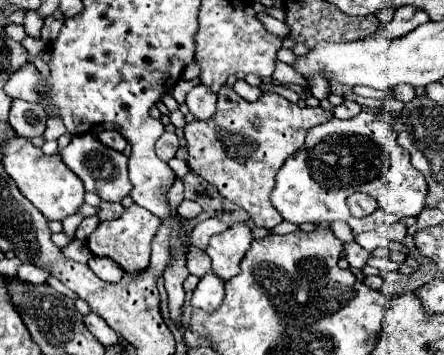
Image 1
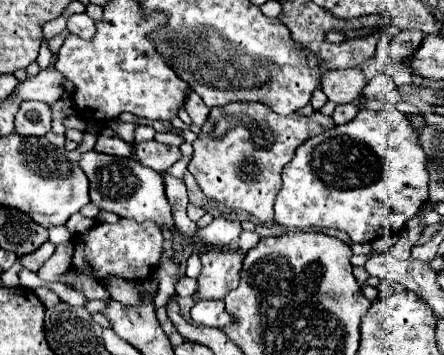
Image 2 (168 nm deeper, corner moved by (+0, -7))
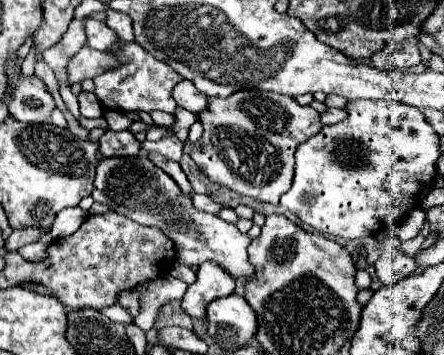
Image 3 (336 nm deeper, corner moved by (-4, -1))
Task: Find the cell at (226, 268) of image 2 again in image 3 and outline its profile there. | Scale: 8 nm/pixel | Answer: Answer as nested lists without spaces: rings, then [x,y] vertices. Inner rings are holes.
[[[204,262],[198,268],[198,278],[192,286],[188,286],[184,298],[182,298],[182,308],[186,314],[204,318],[206,316],[206,306],[216,300],[230,296],[236,288],[236,280],[216,262]]]

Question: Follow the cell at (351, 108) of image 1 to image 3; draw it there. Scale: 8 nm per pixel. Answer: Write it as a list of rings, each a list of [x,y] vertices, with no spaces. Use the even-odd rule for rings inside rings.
[[[328,108],[326,112],[320,114],[322,116],[322,124],[328,126],[328,124],[338,124],[346,118],[346,108]]]

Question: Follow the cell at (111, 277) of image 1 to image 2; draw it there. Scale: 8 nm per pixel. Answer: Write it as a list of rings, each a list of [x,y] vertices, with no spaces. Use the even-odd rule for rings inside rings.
[[[112,278],[104,280],[106,290],[110,292],[110,298],[116,302],[122,302],[124,306],[136,306],[142,302],[142,292],[134,282],[128,282],[124,278]]]

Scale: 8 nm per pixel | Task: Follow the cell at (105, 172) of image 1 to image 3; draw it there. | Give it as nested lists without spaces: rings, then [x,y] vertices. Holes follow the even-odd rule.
[[[144,156],[100,158],[96,164],[92,198],[100,204],[106,204],[112,212],[128,216],[142,226],[160,228],[174,242],[178,264],[200,266],[206,260],[214,260],[224,266],[240,286],[244,284],[246,276],[254,272],[246,254],[246,248],[250,244],[248,234],[242,234],[234,224],[224,222],[214,214],[196,210],[190,196],[184,196],[178,184]]]

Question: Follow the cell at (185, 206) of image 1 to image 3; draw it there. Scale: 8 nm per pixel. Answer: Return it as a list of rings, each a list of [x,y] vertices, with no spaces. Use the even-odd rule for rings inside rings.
[[[192,194],[192,202],[196,206],[196,210],[202,210],[202,212],[210,212],[210,214],[216,214],[222,206],[216,204],[212,198],[204,196],[204,194]]]

